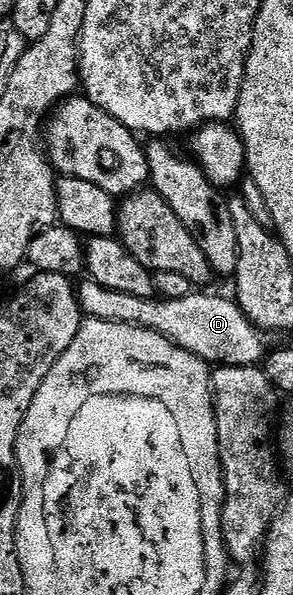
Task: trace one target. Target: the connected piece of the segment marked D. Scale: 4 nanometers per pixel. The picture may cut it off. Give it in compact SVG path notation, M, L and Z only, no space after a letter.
M89 277L78 284L79 307L87 319L100 319L106 323L124 323L144 327L172 339L181 349L204 359L208 365L225 367L254 367L267 358L268 336L245 317L234 298L192 293L180 299L162 297L133 297L130 293L117 293L105 285L97 285Z

